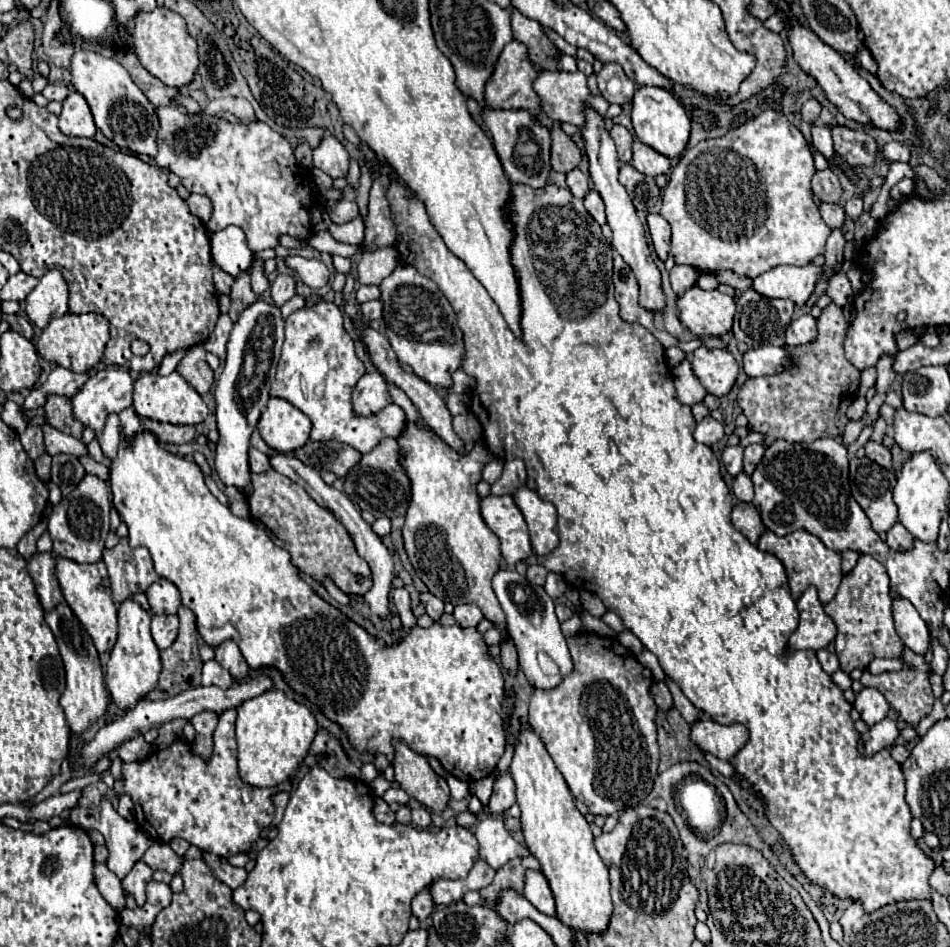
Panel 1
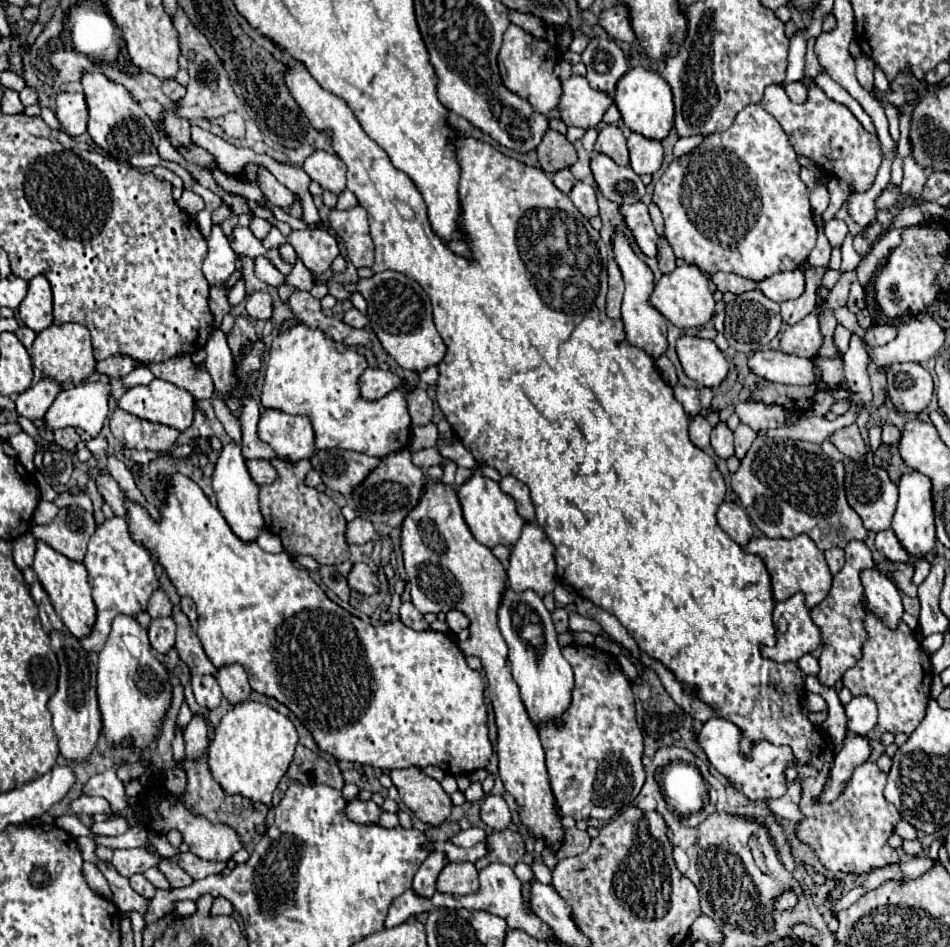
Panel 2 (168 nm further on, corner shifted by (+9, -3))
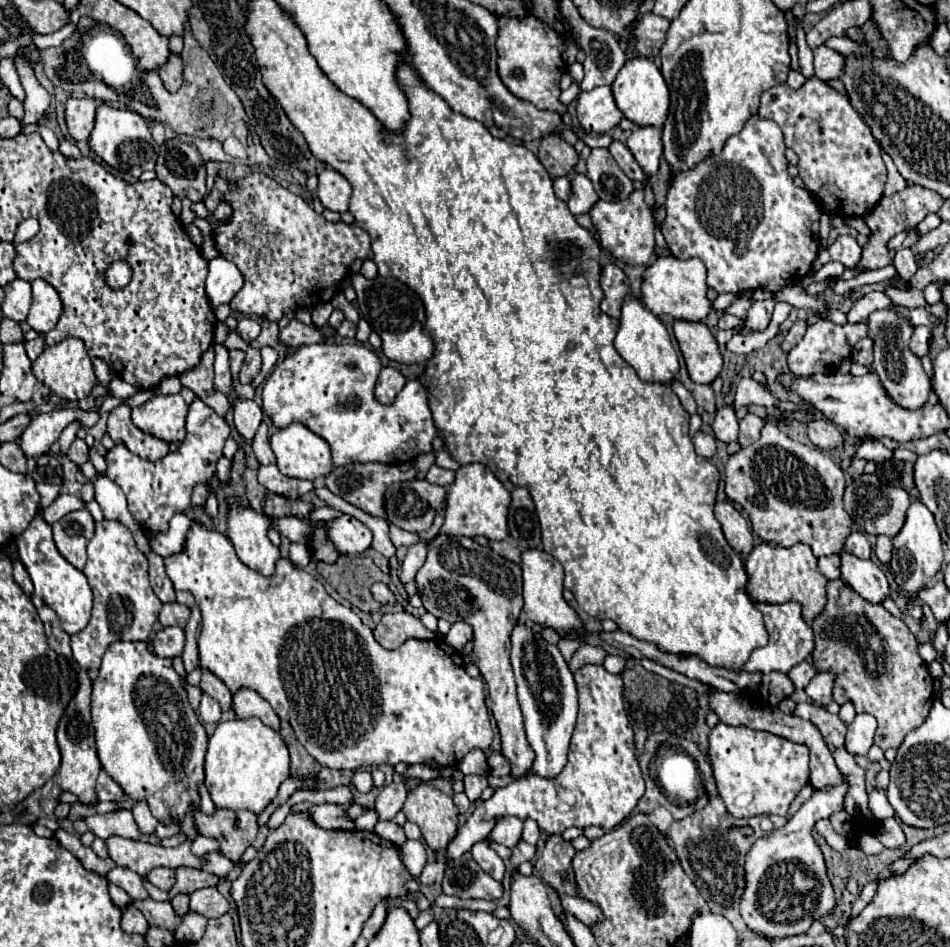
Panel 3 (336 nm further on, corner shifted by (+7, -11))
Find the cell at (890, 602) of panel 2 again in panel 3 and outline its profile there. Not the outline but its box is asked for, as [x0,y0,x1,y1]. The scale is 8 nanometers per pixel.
[841,550,889,604]

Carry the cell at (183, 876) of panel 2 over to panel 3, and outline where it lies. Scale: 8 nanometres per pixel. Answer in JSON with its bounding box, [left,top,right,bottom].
[168,868,219,898]

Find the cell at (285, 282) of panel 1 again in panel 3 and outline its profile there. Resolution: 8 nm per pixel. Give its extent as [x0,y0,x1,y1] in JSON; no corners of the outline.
[237,316,261,342]

